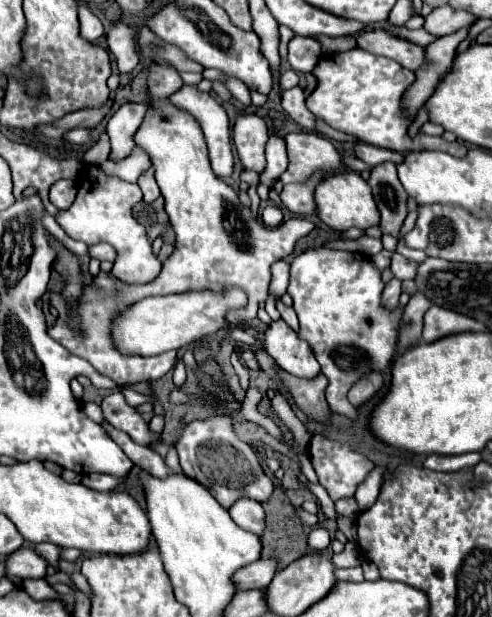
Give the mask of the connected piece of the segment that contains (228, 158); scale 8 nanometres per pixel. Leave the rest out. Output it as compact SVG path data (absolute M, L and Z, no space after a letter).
M183 84L183 88L177 90L169 100L197 118L205 134L213 172L219 178L229 176L233 172L233 152L229 118L223 106L209 92L201 92L193 84Z

